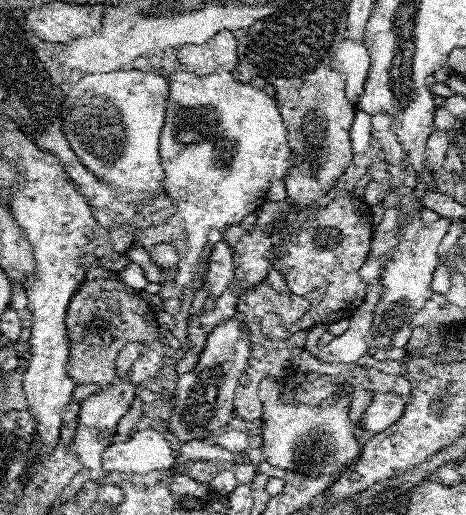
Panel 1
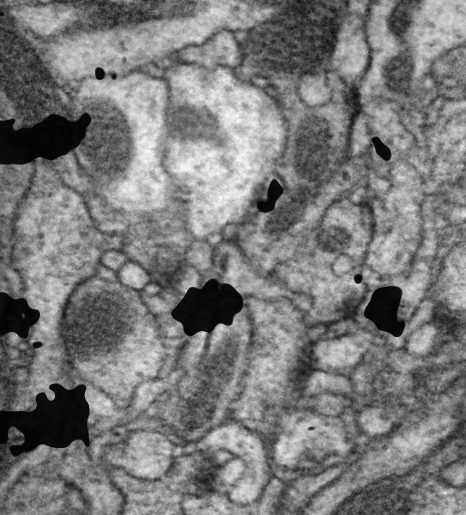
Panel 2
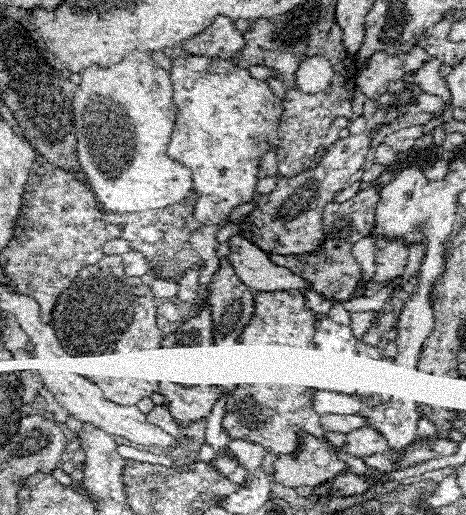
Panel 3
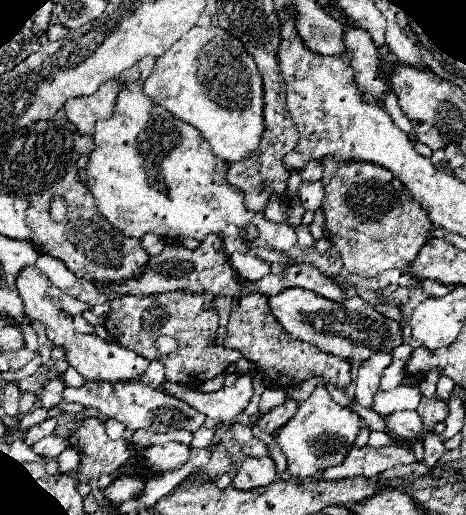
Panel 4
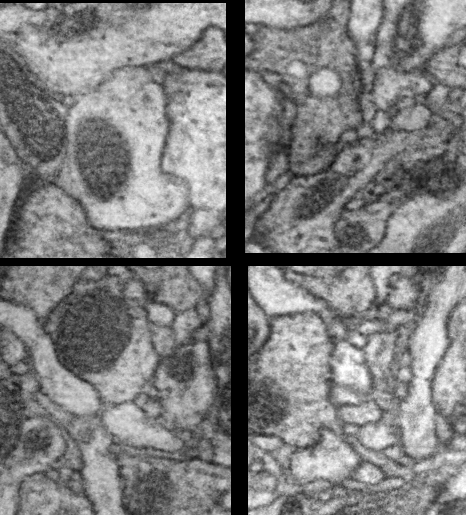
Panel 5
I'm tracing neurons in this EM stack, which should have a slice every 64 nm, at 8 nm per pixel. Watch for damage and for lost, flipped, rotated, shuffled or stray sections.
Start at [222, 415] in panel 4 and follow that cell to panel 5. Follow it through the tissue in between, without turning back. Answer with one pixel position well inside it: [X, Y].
[349, 370]

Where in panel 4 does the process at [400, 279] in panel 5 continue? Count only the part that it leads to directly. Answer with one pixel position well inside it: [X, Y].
[92, 359]

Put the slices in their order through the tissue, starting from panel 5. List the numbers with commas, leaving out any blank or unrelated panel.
5, 3, 2, 4, 1

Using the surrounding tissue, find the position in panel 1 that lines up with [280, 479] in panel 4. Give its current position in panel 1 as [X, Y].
[368, 440]

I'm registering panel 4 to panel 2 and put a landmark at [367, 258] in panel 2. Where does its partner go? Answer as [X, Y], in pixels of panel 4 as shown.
[144, 359]

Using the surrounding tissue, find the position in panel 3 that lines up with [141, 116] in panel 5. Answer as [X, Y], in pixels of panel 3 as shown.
[149, 100]

